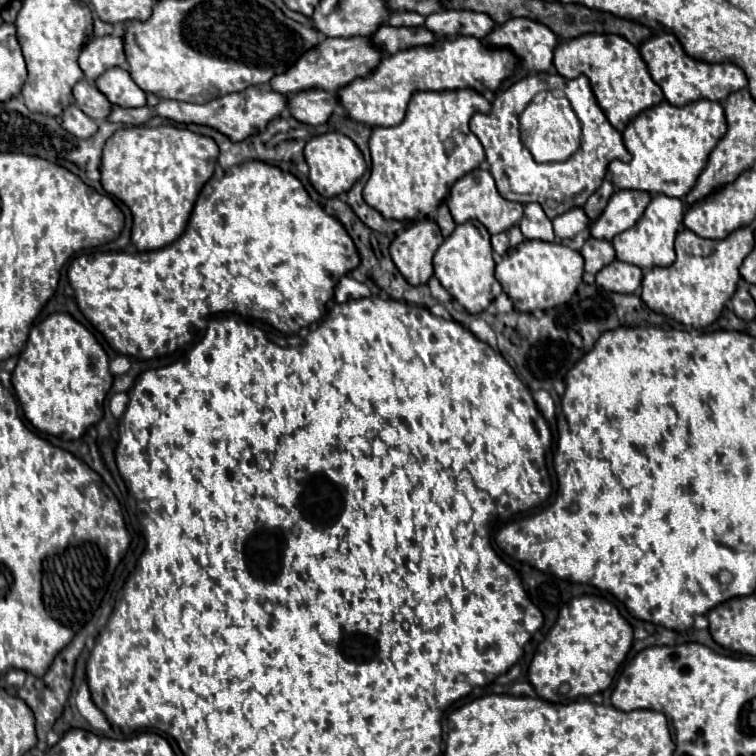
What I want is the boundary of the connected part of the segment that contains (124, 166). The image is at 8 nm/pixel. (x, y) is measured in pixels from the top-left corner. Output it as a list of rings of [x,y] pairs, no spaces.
[[[174,126],[120,128],[104,144],[102,188],[132,212],[132,244],[140,252],[172,244],[186,228],[194,202],[214,174],[218,146],[208,136]]]

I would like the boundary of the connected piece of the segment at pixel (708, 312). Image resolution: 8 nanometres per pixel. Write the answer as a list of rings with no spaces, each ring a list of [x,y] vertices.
[[[740,228],[724,240],[706,240],[696,236],[692,230],[682,230],[676,236],[676,262],[668,268],[652,268],[644,272],[642,278],[642,300],[648,308],[666,318],[672,318],[684,326],[706,328],[710,326],[724,304],[732,298],[736,284],[740,280],[738,268],[742,260],[754,248],[754,230]]]

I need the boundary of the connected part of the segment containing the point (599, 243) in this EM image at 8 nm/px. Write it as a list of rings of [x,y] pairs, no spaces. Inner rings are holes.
[[[588,238],[580,250],[584,262],[586,262],[586,272],[596,274],[598,270],[602,270],[604,266],[608,266],[616,256],[614,256],[614,248],[608,240],[598,240],[598,238]]]

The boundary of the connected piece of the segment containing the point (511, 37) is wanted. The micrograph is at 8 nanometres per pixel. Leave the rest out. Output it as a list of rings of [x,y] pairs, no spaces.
[[[510,18],[492,30],[484,42],[496,48],[510,48],[520,58],[520,66],[536,72],[548,72],[552,66],[554,48],[560,40],[540,22],[532,22],[530,18]]]

